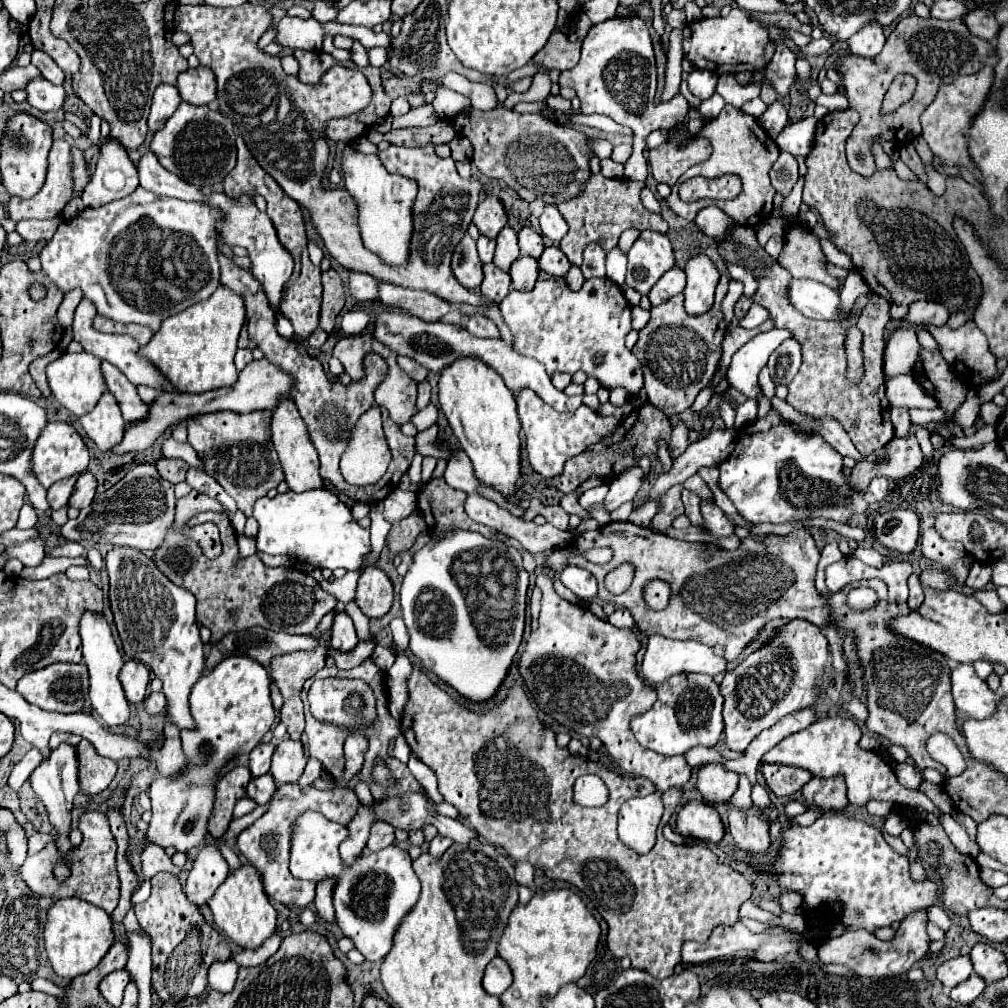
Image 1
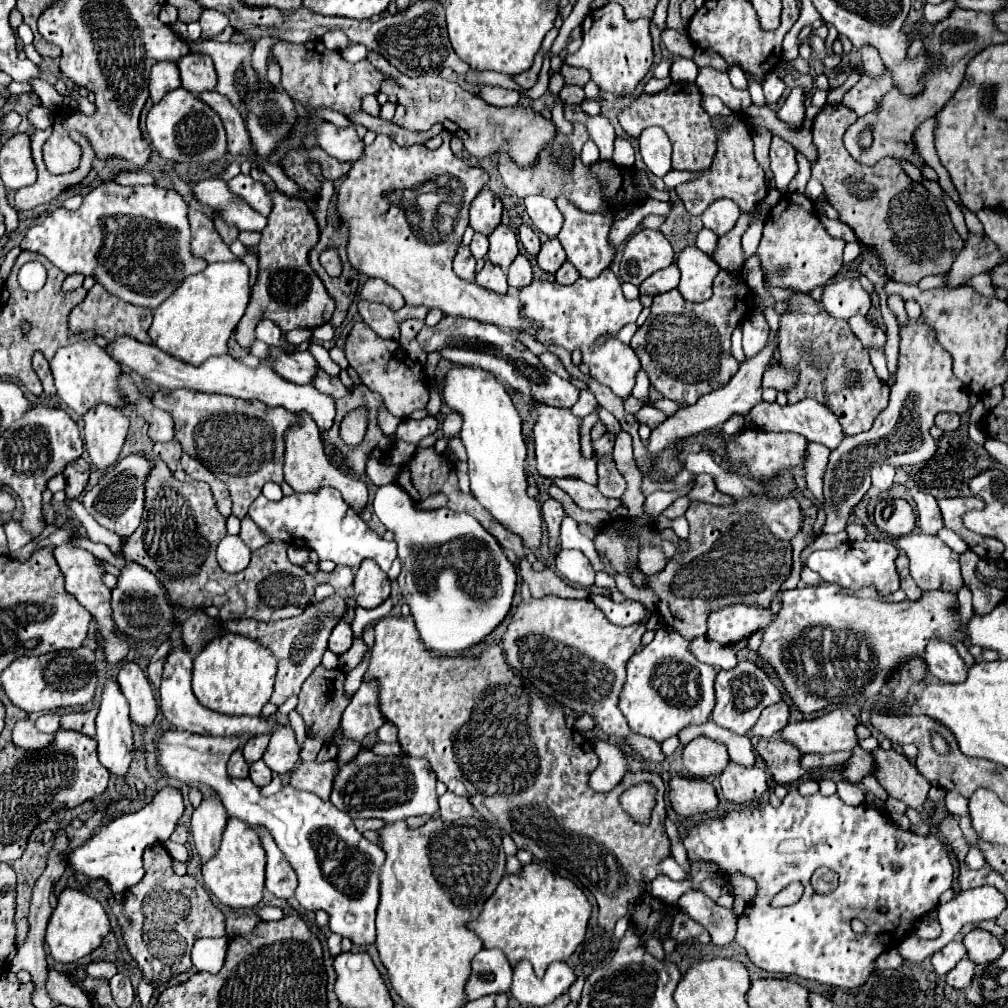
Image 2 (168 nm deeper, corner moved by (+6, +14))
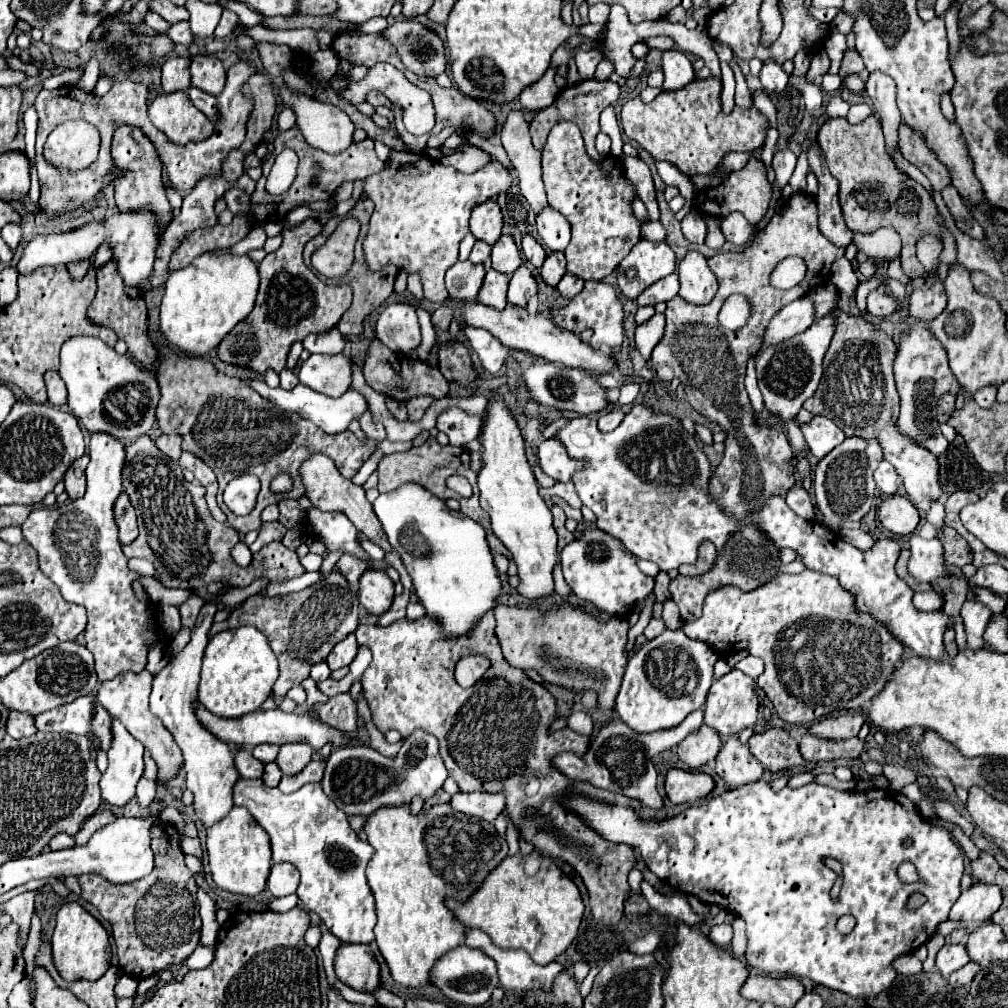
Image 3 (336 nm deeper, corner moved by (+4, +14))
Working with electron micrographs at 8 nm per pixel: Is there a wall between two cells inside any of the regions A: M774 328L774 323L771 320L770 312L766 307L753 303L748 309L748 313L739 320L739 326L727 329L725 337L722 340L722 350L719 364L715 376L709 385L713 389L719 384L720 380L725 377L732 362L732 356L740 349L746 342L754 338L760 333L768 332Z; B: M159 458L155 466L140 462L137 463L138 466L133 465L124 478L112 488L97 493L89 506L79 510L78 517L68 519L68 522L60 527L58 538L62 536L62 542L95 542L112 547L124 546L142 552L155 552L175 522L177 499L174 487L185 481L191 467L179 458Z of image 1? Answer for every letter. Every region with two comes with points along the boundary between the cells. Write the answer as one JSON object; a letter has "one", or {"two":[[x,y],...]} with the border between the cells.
{"A":{"two":[[770,319],[752,328],[739,326]]},"B":{"two":[[155,466],[157,471],[174,485]]}}

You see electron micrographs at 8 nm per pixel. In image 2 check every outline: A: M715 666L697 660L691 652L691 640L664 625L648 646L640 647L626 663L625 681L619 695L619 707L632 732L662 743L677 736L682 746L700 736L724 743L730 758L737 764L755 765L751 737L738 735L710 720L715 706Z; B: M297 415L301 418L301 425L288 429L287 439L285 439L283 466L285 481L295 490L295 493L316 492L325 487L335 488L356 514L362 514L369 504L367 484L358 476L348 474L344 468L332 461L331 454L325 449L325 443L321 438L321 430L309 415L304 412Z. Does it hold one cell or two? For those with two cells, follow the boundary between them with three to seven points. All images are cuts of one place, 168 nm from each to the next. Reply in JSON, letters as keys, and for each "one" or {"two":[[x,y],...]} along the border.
{"A":{"two":[[710,720],[701,724],[687,725],[677,735]]},"B":"one"}

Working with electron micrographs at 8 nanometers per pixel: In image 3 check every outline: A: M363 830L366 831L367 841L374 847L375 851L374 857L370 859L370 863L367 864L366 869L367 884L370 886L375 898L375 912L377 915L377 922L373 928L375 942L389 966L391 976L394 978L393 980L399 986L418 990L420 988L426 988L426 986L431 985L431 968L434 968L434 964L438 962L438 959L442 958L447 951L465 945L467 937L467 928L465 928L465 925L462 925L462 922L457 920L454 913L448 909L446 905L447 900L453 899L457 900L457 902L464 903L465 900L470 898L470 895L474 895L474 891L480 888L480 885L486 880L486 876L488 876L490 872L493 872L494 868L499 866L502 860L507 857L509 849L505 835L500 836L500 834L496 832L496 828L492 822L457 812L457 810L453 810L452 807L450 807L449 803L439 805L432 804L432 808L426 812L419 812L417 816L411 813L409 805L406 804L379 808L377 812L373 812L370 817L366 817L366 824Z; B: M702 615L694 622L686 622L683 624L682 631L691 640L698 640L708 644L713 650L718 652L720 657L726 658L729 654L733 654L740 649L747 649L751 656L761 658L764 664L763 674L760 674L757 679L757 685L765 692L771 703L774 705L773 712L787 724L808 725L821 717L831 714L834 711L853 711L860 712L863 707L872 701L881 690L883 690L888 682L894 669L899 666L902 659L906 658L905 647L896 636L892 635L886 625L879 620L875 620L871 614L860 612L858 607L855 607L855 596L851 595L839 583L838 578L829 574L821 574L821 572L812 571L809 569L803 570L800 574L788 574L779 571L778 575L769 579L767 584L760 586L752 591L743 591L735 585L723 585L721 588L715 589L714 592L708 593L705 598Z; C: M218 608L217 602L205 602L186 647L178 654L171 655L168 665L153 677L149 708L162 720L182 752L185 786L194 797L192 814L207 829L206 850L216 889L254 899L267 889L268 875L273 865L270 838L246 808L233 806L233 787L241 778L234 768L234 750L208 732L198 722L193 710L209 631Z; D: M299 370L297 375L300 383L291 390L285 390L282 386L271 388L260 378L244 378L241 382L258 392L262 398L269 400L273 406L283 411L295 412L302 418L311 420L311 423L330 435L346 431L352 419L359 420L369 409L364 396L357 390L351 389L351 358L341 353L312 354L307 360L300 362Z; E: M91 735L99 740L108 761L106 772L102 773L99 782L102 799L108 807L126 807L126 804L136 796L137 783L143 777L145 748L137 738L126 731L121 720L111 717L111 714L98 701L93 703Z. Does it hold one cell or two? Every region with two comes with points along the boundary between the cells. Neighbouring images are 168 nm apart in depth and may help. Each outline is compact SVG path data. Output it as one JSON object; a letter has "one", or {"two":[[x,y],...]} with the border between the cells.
{"A":"one","B":"one","C":{"two":[[233,806],[228,813],[207,829]]},"D":{"two":[[300,383],[330,396],[340,395],[350,389]]},"E":{"two":[[111,717],[111,740],[107,751]]}}

